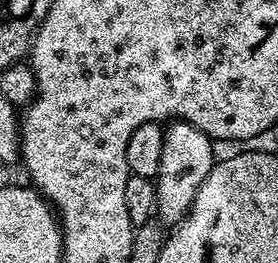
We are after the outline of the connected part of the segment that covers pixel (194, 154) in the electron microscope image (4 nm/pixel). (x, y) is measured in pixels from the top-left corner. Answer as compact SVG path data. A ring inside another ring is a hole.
M175 119L164 128L161 167L159 176L154 178L157 191L155 211L160 222L178 223L187 216L201 183L205 183L205 175L209 175L209 171L216 163L217 154L214 148L216 149L216 146L211 138L206 137L188 121Z

